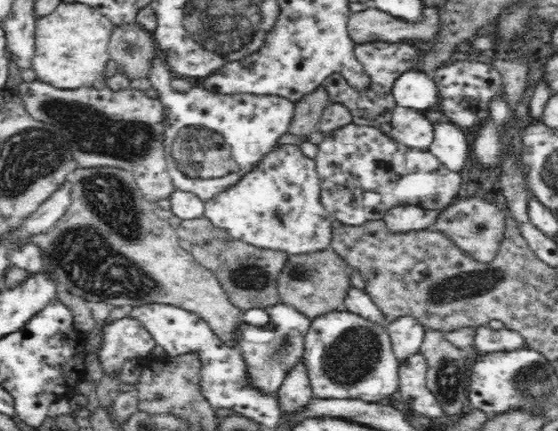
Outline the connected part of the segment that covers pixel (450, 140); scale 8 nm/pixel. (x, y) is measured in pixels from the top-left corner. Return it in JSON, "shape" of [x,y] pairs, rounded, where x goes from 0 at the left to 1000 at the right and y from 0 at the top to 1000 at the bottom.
{"shape":[[[799,278],[776,288],[778,325],[767,341],[774,355],[801,392],[823,404],[837,369],[841,369],[841,332],[830,311],[832,302]]]}

